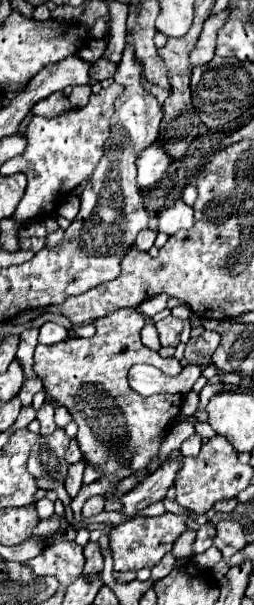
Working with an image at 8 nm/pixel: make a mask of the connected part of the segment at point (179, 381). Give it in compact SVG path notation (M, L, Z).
M136 364L136 368L130 368L128 382L130 388L138 392L142 398L154 394L186 394L192 390L200 374L202 374L200 366L186 366L178 376L166 376L154 366Z

